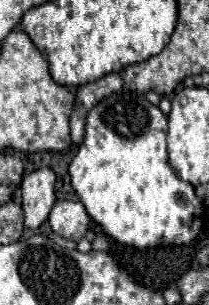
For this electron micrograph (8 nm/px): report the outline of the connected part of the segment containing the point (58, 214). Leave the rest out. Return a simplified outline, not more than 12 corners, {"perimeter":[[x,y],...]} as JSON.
{"perimeter":[[58,200],[48,220],[56,234],[76,242],[90,226],[80,200]]}

